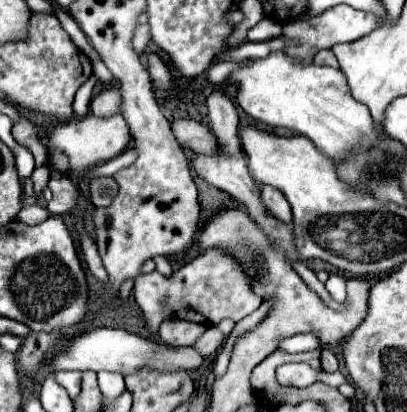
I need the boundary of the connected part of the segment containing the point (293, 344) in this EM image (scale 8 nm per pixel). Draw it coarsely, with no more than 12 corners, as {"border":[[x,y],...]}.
{"border":[[314,335],[282,339],[278,349],[286,353],[322,349]]}

